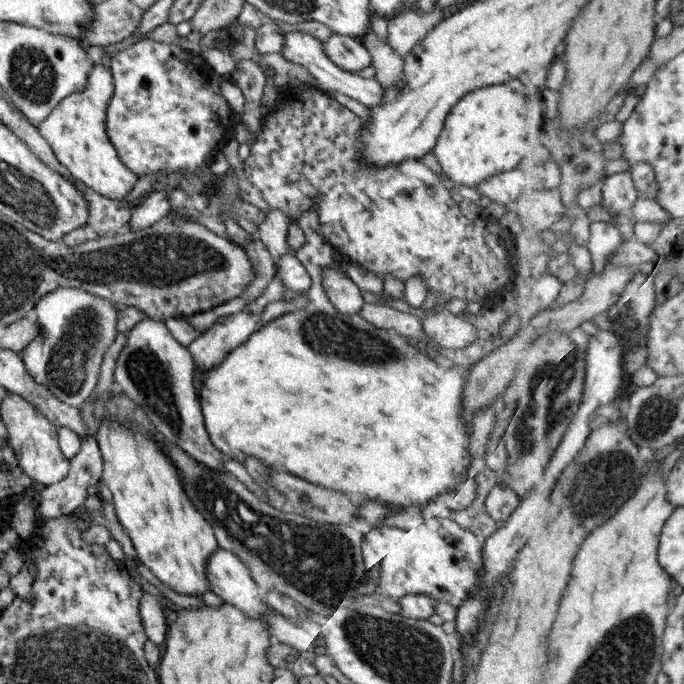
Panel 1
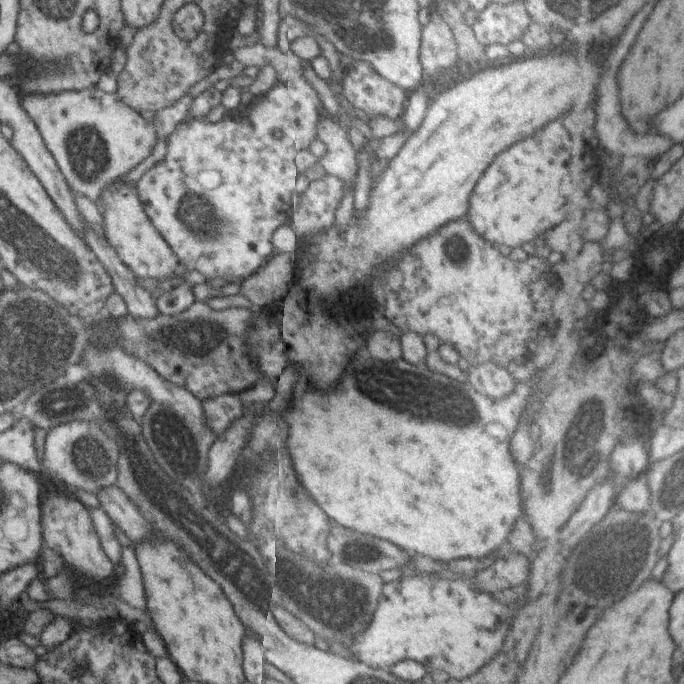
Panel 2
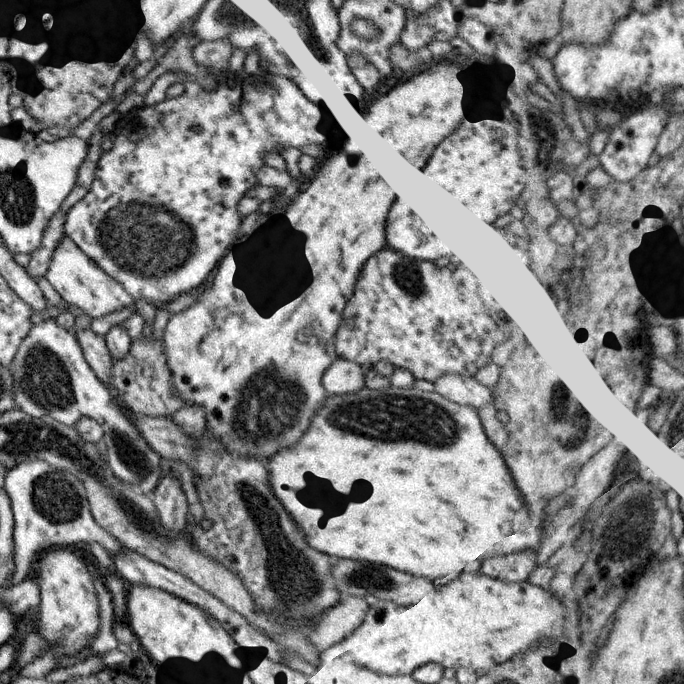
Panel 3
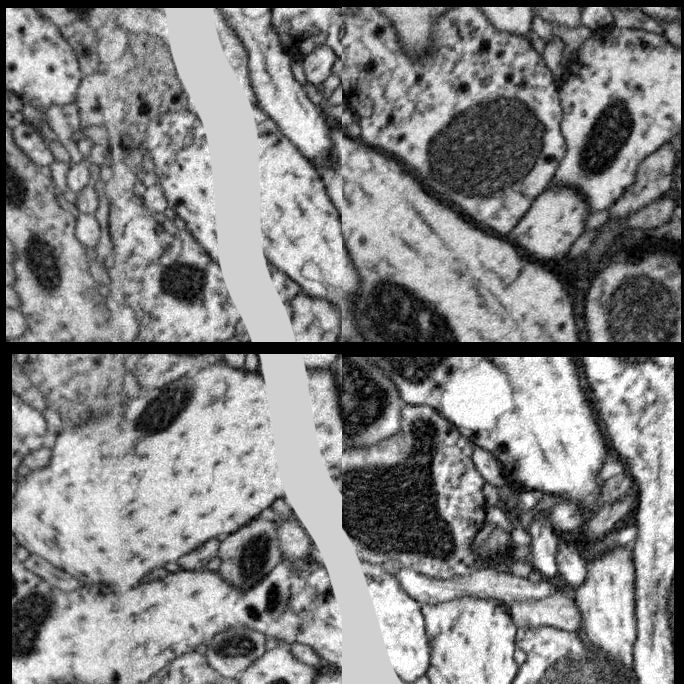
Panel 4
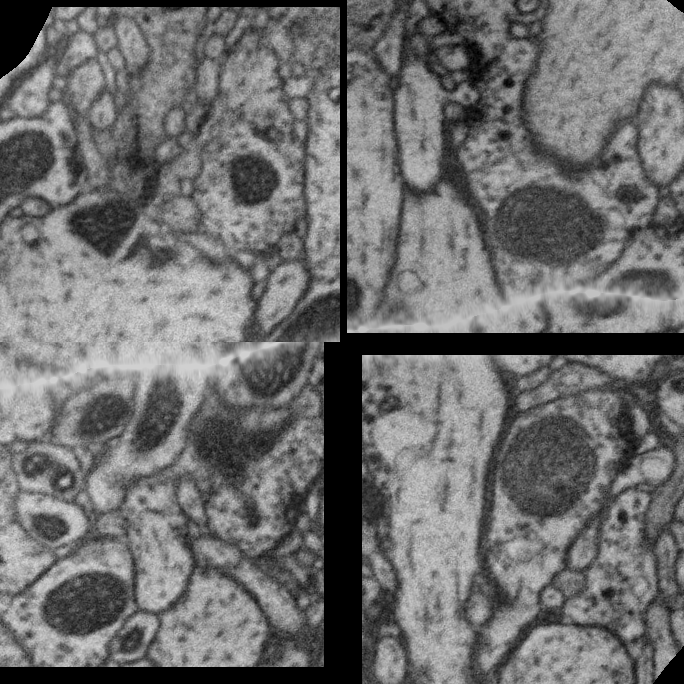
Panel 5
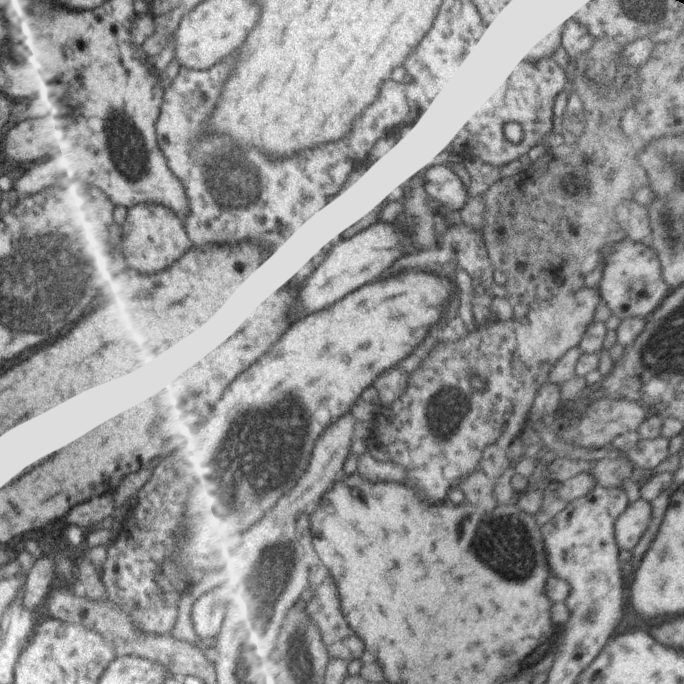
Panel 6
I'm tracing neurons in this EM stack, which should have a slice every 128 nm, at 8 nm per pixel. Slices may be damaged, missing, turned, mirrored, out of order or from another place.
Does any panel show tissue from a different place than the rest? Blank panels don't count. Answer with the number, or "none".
none

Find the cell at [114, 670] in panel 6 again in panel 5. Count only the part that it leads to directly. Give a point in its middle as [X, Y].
[157, 533]

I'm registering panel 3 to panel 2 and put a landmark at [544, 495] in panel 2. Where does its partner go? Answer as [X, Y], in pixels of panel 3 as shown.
[523, 488]

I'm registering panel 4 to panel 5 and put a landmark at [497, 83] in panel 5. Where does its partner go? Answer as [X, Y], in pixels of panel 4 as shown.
[357, 73]

